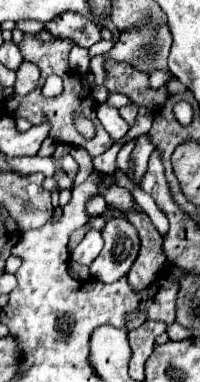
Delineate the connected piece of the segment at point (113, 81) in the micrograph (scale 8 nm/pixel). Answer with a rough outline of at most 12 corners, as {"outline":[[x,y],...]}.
{"outline":[[106,61],[108,91],[126,93],[136,105],[158,109],[166,89],[152,91],[148,75],[132,65]]}

